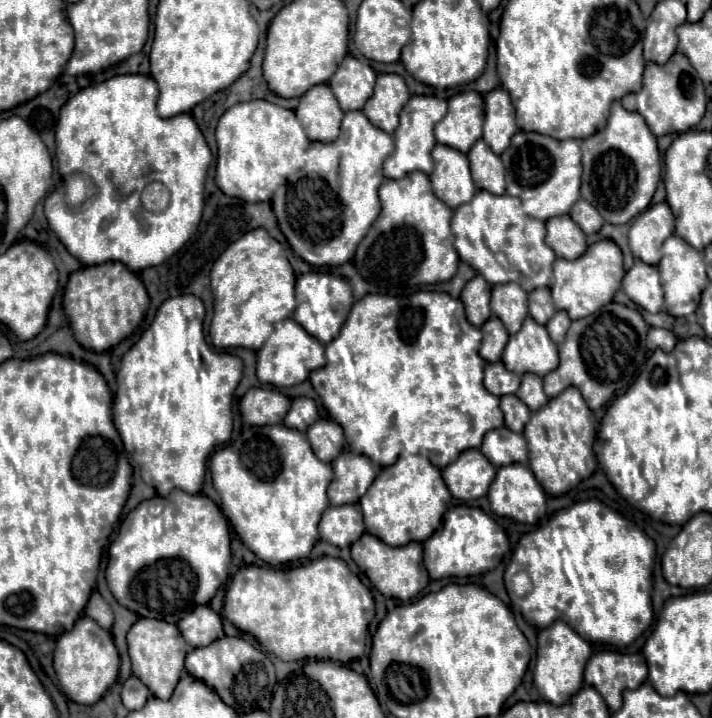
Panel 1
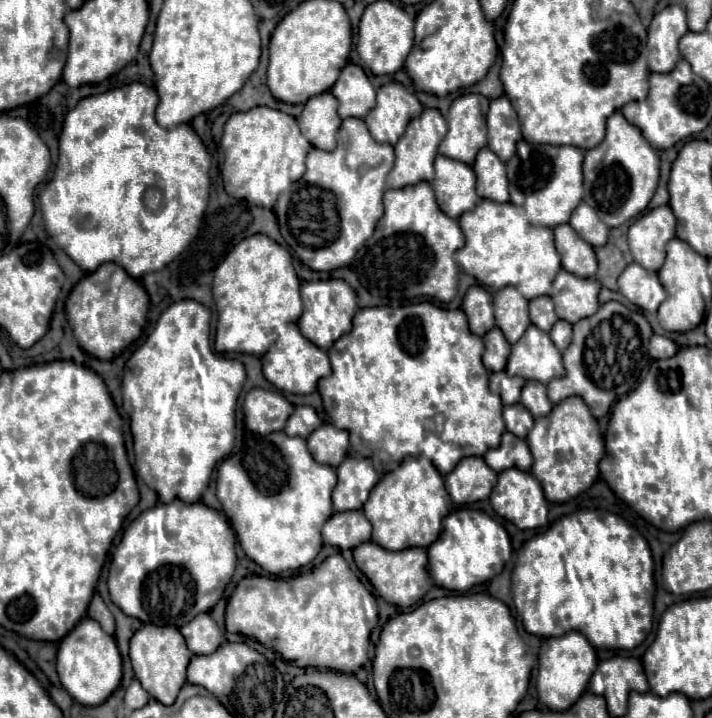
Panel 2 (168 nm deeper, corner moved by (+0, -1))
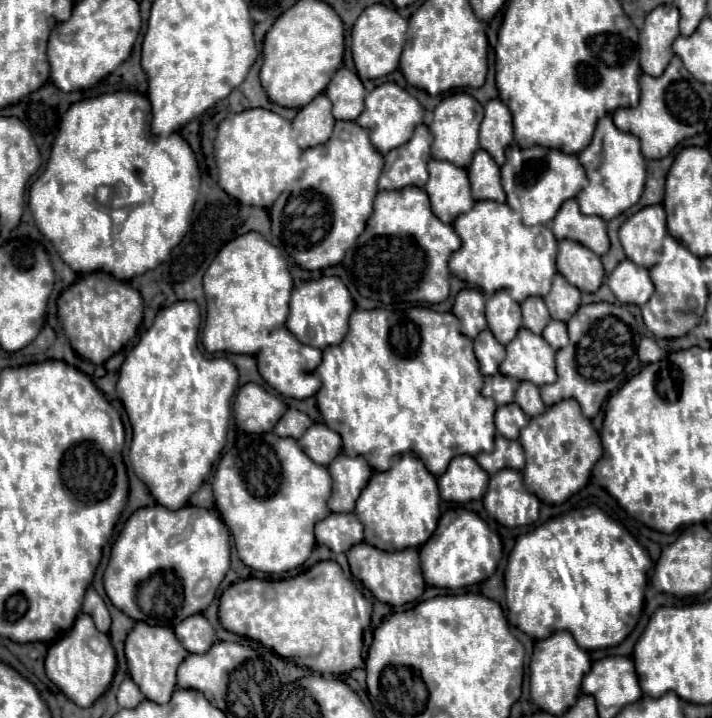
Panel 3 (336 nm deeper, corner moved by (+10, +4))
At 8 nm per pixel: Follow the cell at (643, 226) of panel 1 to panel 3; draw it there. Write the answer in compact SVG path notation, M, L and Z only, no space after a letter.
M661 204L639 210L619 228L625 256L643 268L651 268L659 260L665 234L665 210Z

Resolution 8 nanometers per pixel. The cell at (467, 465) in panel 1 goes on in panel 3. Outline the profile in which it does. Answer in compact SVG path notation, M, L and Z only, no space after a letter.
M455 456L437 482L443 500L469 502L479 500L485 494L489 474L475 462L473 456Z

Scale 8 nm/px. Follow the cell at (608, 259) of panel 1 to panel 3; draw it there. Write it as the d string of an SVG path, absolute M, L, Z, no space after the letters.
M555 274L551 292L543 300L545 300L553 320L567 322L573 316L573 312L577 312L577 308L581 304L581 292L577 286L563 280L561 274Z

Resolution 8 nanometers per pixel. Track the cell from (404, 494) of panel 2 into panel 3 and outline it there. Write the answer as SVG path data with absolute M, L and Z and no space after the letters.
M405 454L393 468L375 472L357 500L355 516L365 526L365 542L381 550L419 548L433 534L441 516L437 478L413 454Z

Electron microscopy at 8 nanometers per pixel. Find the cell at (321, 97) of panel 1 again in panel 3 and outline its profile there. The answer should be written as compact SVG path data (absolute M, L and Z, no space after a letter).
M319 94L307 106L299 108L293 120L293 130L297 132L299 146L311 148L317 144L325 144L325 140L329 140L331 136L333 124L335 118L331 114L329 98L325 94Z

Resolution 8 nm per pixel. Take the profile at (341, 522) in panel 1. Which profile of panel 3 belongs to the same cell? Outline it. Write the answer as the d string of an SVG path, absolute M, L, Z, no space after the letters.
M353 512L329 514L325 520L317 522L315 538L317 544L323 544L333 552L347 552L353 544L363 540L363 524Z

